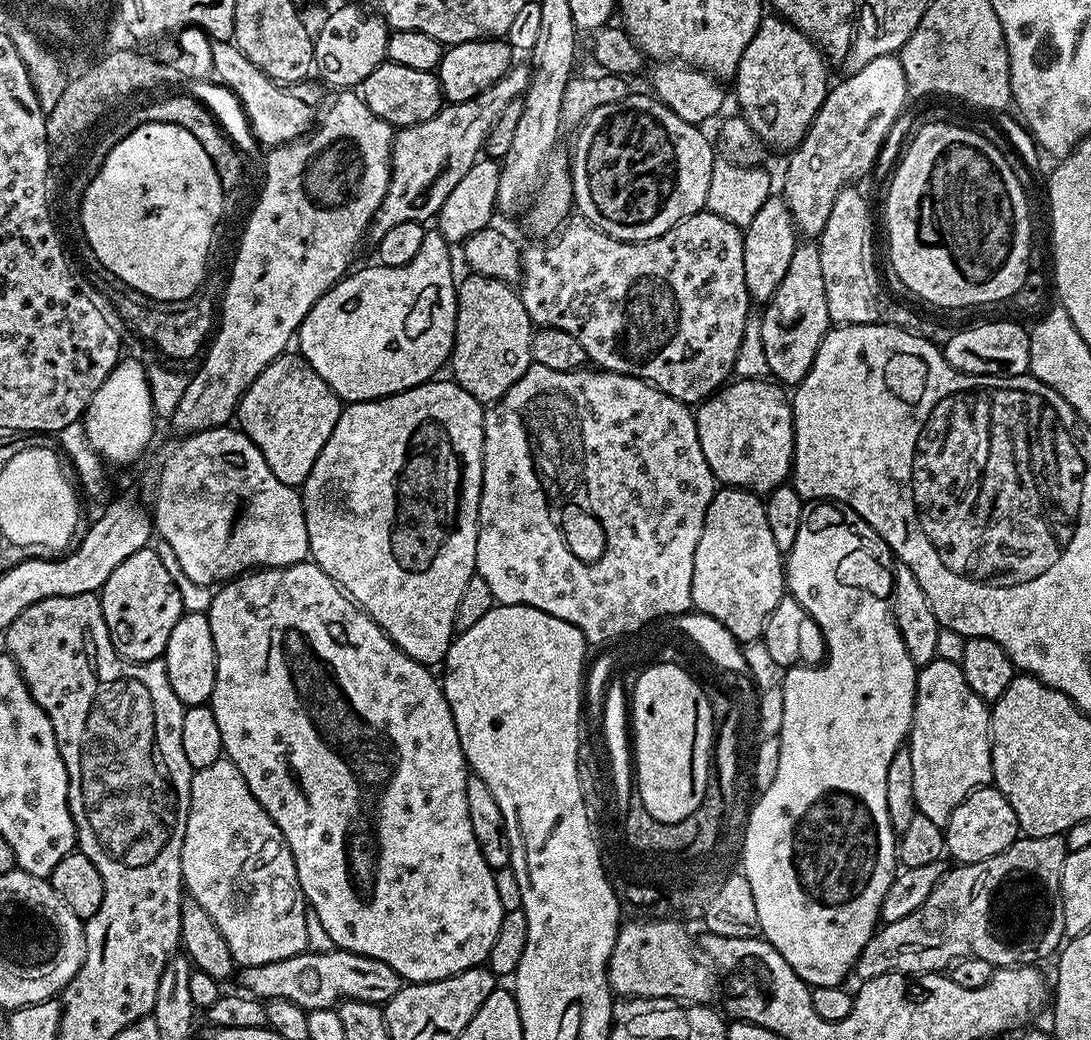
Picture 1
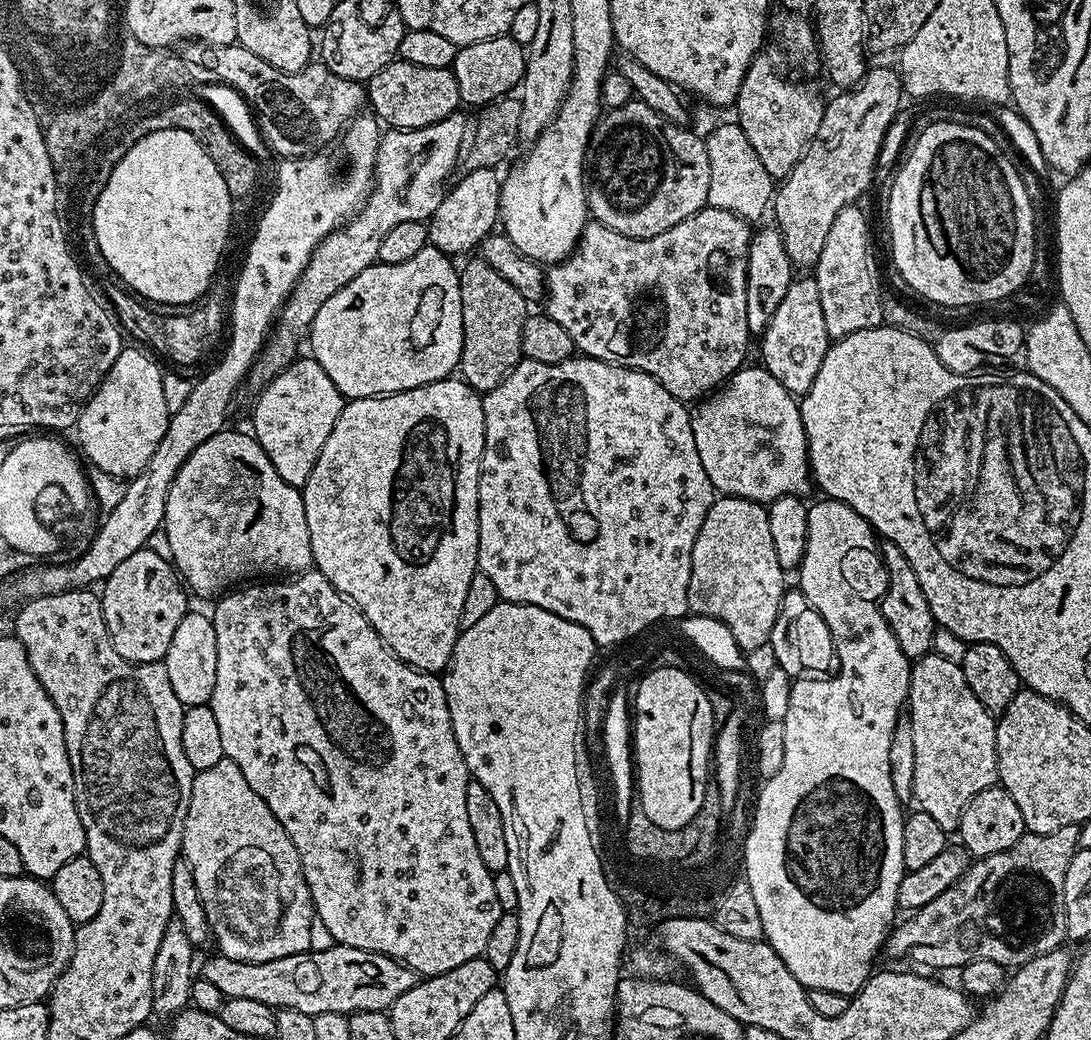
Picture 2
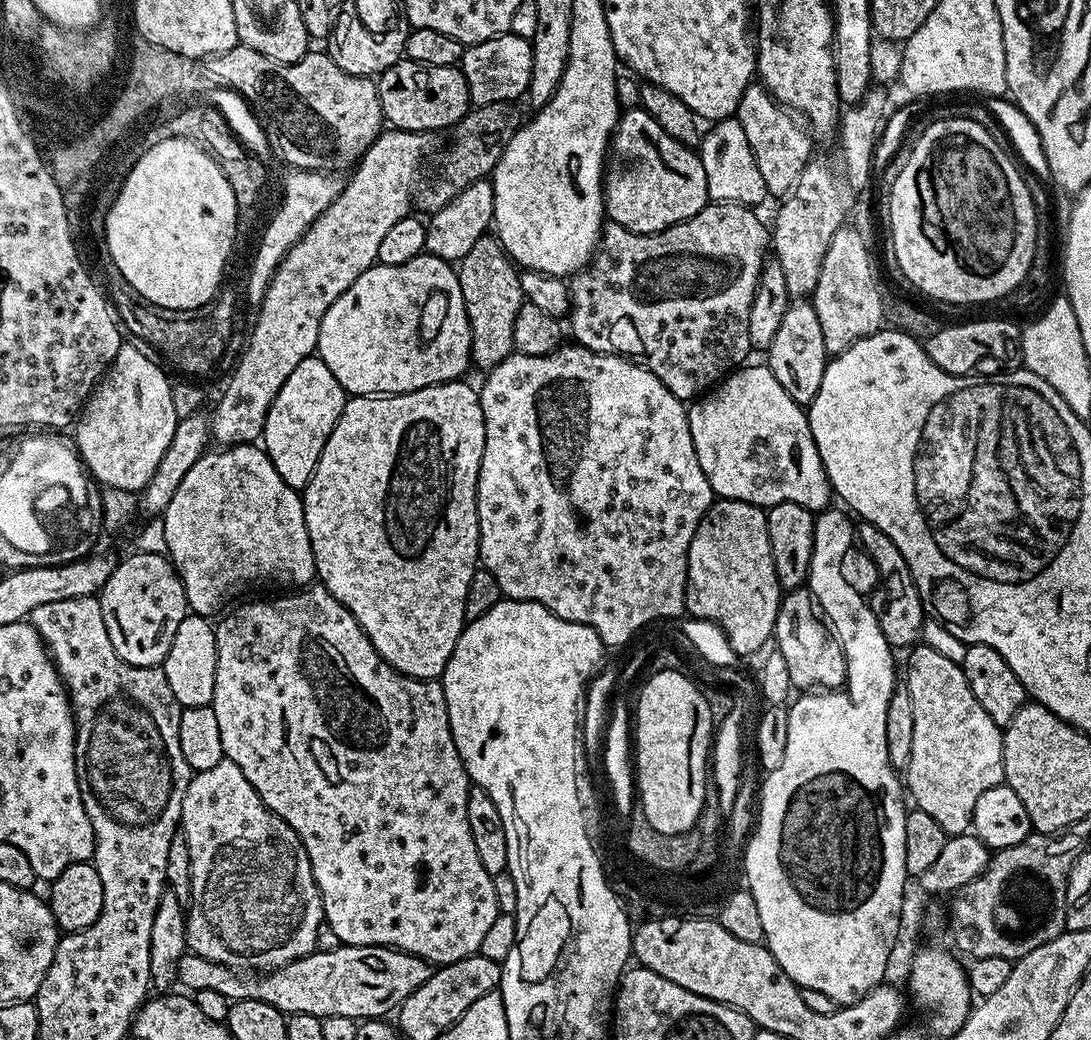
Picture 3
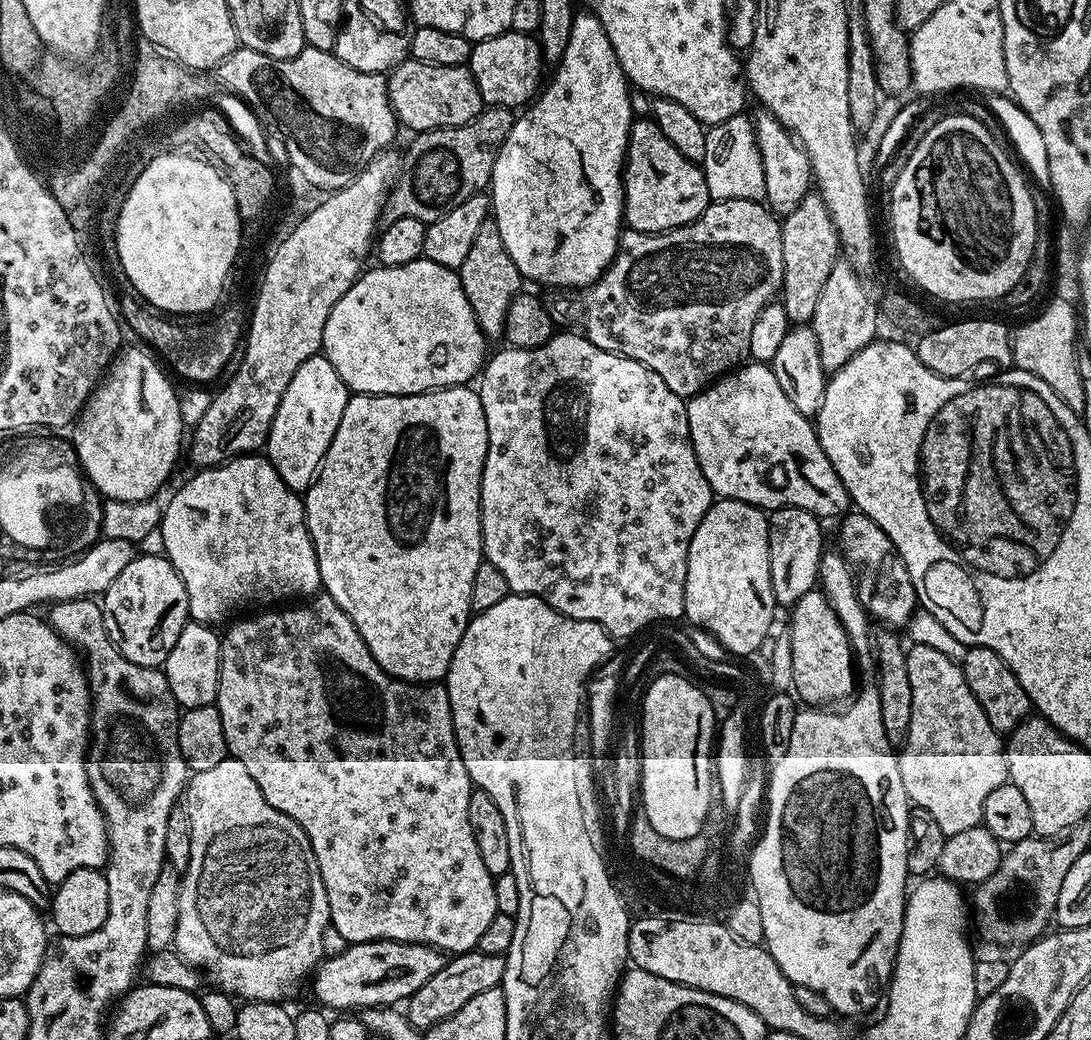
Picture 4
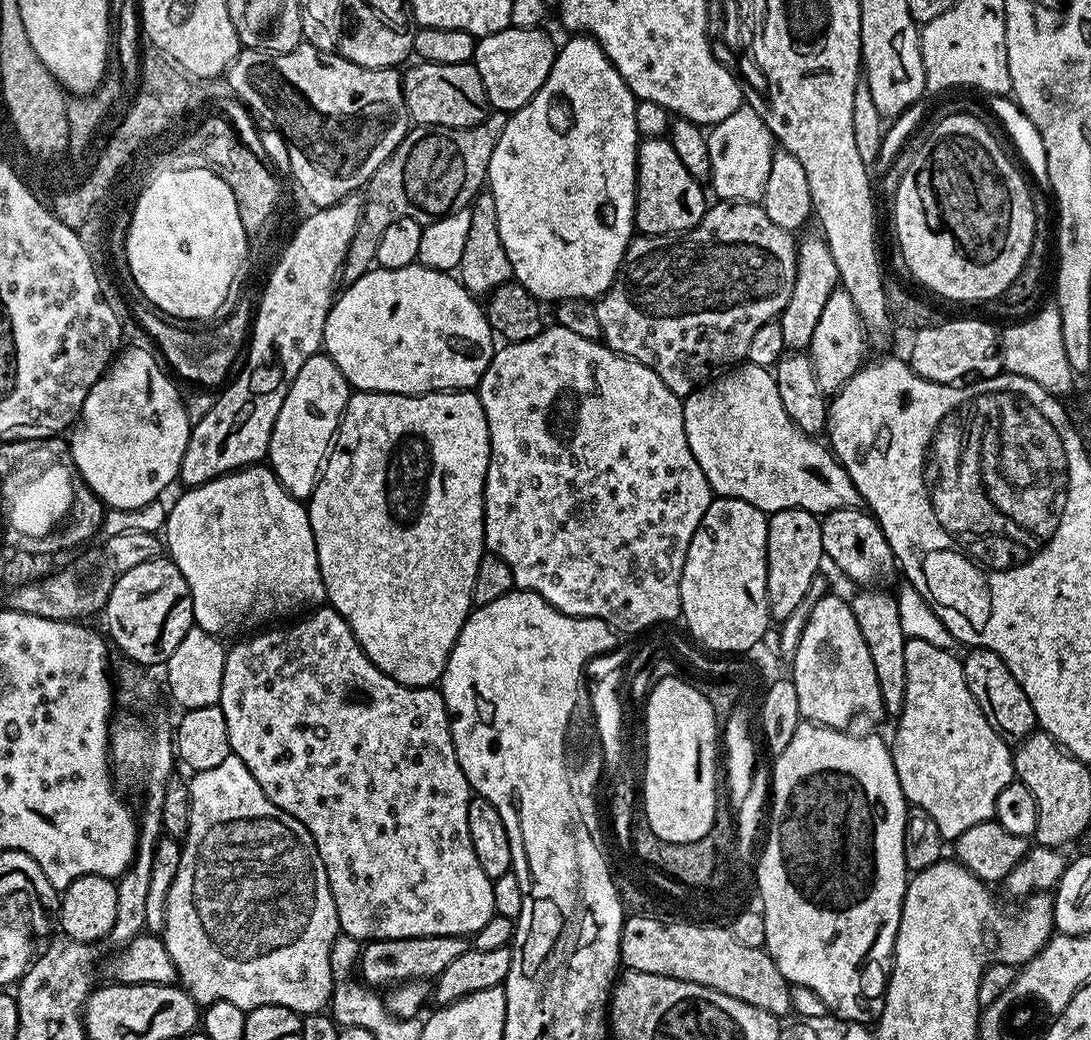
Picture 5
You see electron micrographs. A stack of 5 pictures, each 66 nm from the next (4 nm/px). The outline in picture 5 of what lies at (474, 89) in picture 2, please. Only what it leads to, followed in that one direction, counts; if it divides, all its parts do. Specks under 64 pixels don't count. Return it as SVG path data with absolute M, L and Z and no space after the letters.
M506 27L501 32L495 32L489 36L481 36L476 41L476 55L474 63L478 74L482 78L482 86L486 86L489 105L497 112L514 113L522 106L526 106L542 90L546 78L556 61L558 51L557 41L552 41L544 33L543 27L539 28L514 28Z

